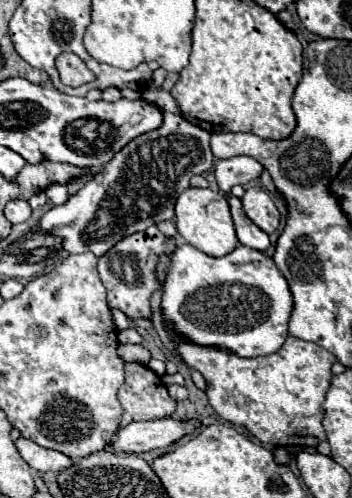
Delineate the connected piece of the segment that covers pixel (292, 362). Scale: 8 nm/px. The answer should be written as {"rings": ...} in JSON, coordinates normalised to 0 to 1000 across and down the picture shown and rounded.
{"rings":[[[477,649],[466,661],[494,685],[517,725],[580,753],[591,805],[625,837],[665,853],[693,853],[733,886],[773,898],[898,898],[909,886],[926,886],[915,809],[943,773],[943,733],[955,729],[955,717],[920,697],[818,677],[801,701],[773,713],[670,717],[665,709],[648,709],[648,701],[545,693],[528,677],[511,685],[511,677],[477,661]]]}

